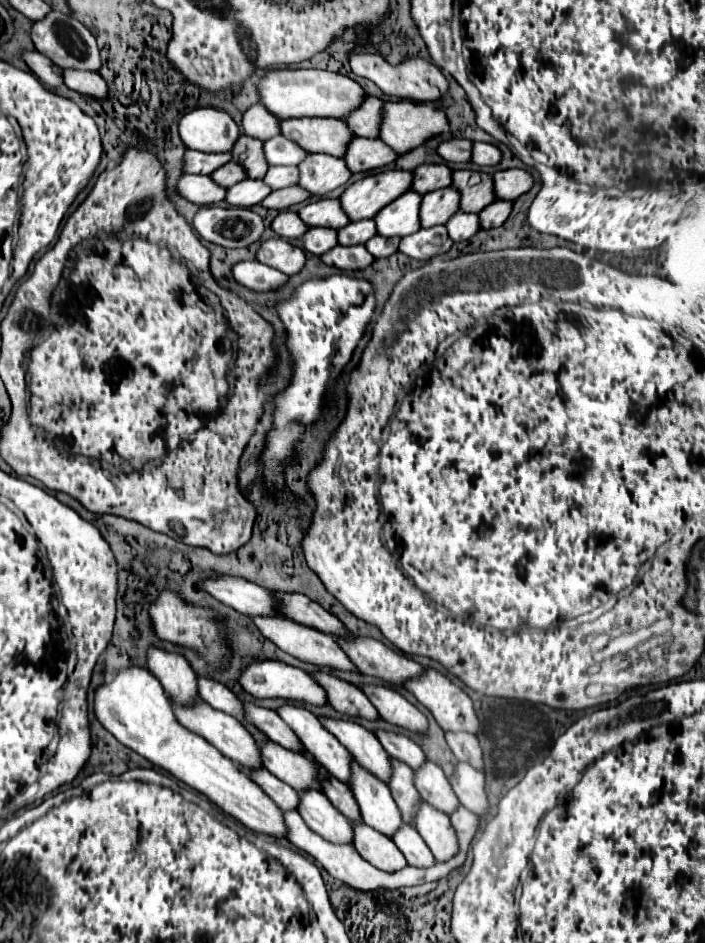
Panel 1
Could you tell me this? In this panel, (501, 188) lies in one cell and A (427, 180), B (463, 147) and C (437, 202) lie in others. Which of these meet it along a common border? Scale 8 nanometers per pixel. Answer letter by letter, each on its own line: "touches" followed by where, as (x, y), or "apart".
A: apart
B: apart
C: apart

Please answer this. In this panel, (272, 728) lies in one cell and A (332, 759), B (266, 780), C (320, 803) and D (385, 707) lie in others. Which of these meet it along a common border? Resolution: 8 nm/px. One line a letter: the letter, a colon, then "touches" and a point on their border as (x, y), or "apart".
A: touches (292, 729)
B: apart
C: apart
D: apart

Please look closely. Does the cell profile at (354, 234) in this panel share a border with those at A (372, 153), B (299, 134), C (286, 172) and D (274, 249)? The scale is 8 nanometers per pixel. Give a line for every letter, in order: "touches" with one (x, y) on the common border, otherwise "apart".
A: apart
B: apart
C: apart
D: apart

